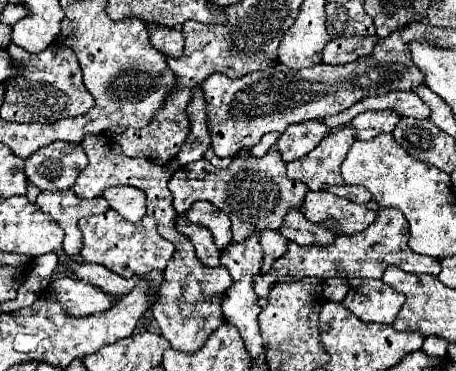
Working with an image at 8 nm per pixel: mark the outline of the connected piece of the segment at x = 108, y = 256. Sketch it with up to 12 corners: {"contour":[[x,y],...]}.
{"contour":[[116,210],[80,220],[86,262],[118,276],[164,270],[156,220]]}

